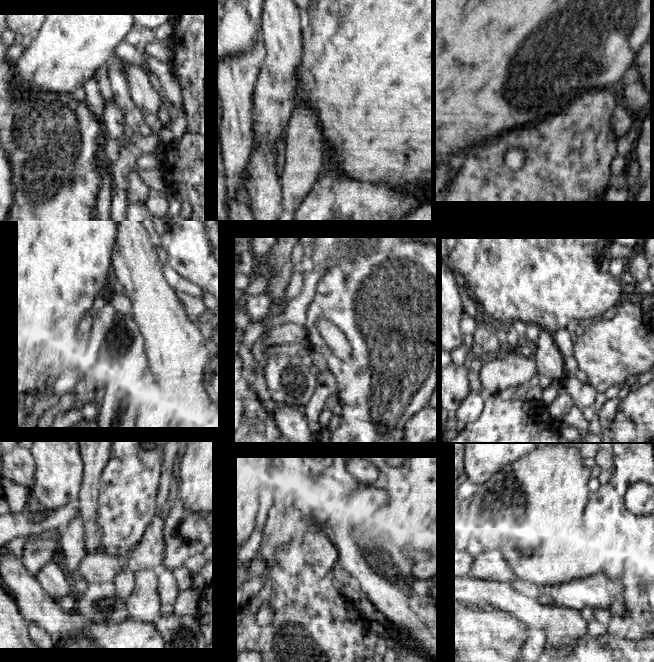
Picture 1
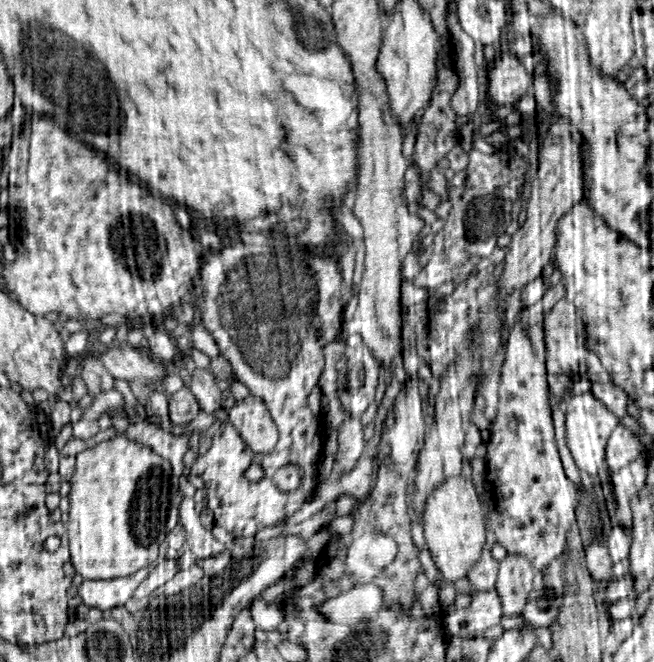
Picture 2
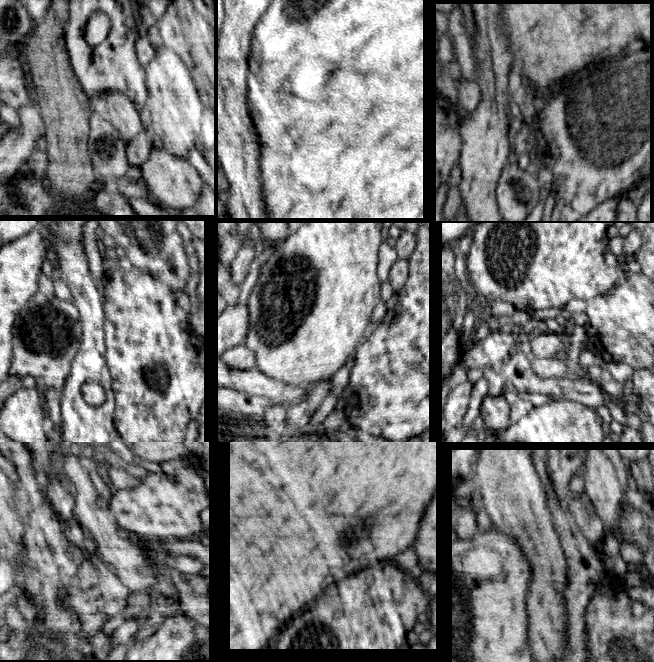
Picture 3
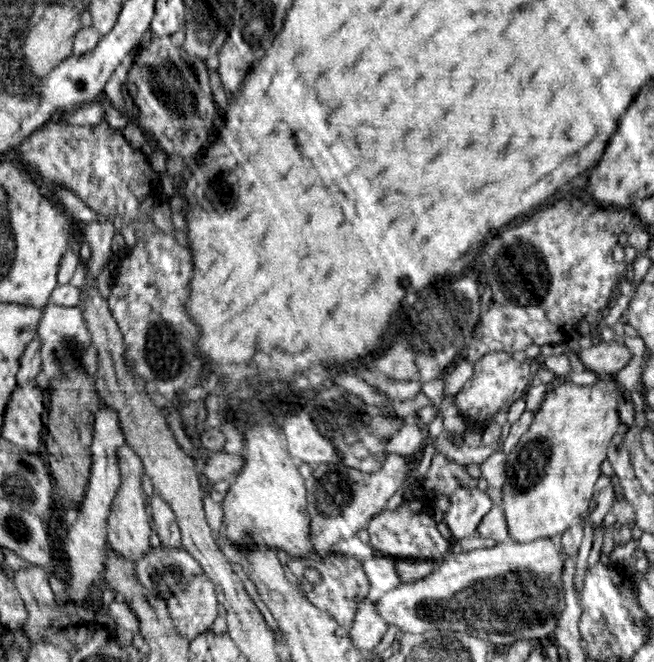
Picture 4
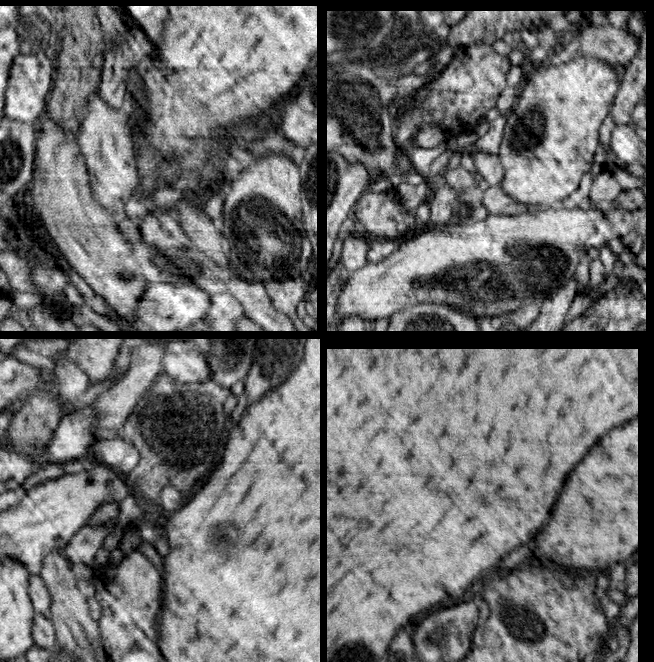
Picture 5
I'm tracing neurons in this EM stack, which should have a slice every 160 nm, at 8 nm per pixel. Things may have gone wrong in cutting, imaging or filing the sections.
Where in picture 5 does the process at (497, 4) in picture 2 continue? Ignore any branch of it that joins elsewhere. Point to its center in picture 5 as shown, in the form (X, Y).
(185, 364)

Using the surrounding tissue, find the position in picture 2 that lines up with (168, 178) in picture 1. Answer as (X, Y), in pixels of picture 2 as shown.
(460, 160)

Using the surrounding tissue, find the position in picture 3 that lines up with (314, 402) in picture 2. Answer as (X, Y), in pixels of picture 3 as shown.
(547, 198)

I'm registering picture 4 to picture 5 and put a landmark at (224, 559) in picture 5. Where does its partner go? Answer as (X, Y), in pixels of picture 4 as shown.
(223, 218)

